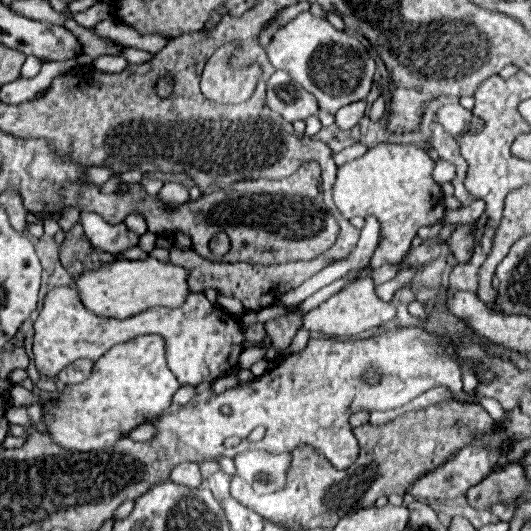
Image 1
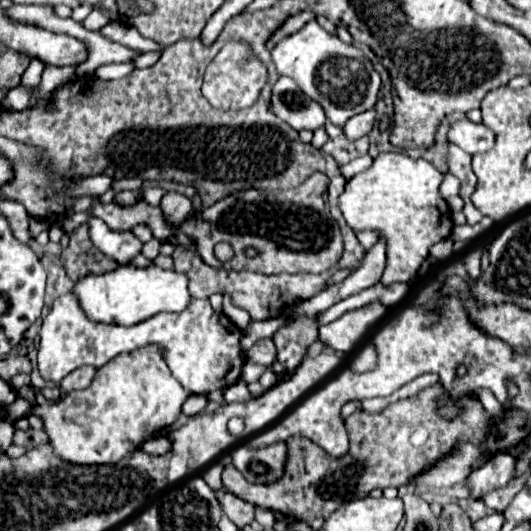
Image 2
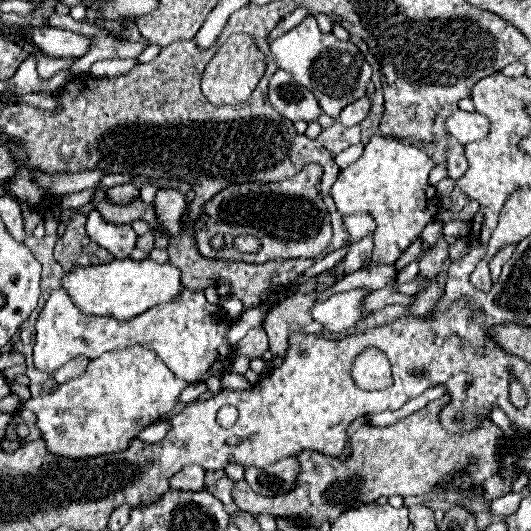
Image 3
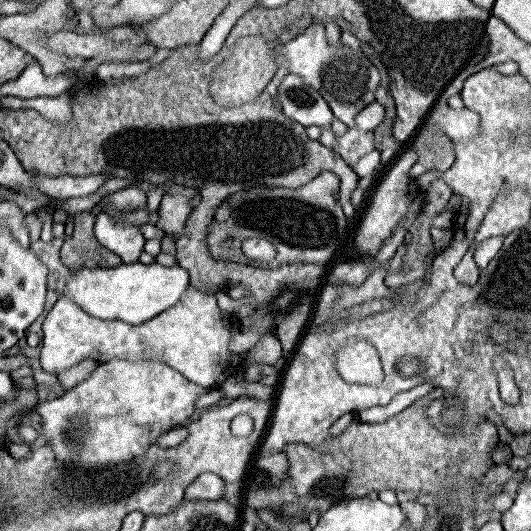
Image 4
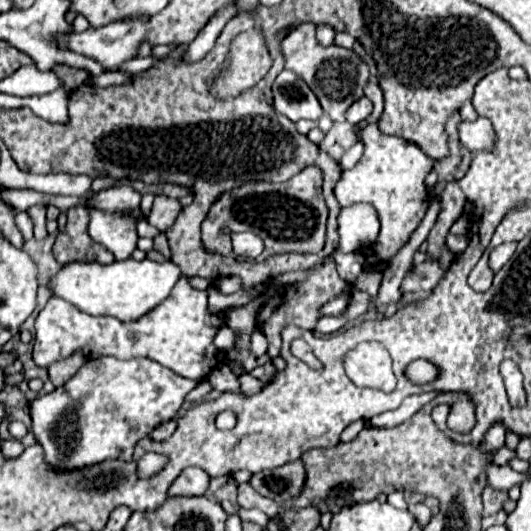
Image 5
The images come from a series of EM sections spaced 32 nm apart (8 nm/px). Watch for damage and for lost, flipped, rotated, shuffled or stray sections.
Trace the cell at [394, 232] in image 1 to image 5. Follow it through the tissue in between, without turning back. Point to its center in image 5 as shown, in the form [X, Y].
[391, 176]

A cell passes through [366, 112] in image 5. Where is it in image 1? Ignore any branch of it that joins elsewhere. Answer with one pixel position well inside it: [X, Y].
[350, 116]

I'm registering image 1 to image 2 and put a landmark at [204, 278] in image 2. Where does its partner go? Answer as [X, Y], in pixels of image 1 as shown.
[199, 271]

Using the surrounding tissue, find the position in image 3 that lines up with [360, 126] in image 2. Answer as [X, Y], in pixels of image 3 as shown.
[353, 115]

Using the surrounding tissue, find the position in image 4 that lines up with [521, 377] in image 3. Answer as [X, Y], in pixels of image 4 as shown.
[512, 373]

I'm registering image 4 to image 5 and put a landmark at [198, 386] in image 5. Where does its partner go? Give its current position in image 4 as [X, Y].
[212, 392]

